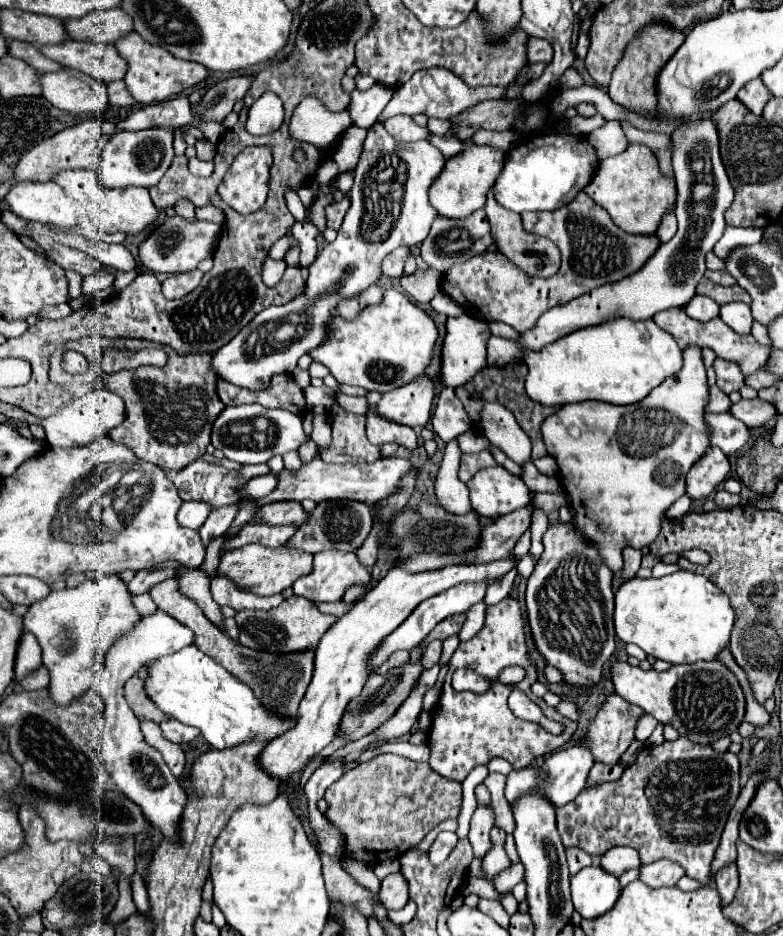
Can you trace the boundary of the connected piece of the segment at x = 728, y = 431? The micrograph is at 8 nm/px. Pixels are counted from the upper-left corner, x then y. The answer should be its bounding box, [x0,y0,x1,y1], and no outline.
[707,412,751,456]

